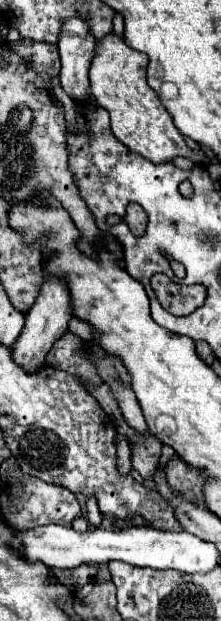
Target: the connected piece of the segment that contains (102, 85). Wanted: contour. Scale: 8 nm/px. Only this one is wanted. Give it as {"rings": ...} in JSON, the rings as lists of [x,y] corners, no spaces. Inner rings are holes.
{"rings":[[[113,33],[109,39],[97,41],[89,71],[91,95],[103,109],[109,111],[113,135],[131,151],[143,155],[153,163],[167,163],[177,155],[189,157],[191,149],[187,147],[183,135],[177,131],[169,111],[159,101],[159,95],[147,85],[145,69],[147,55],[127,47],[125,41]]]}

